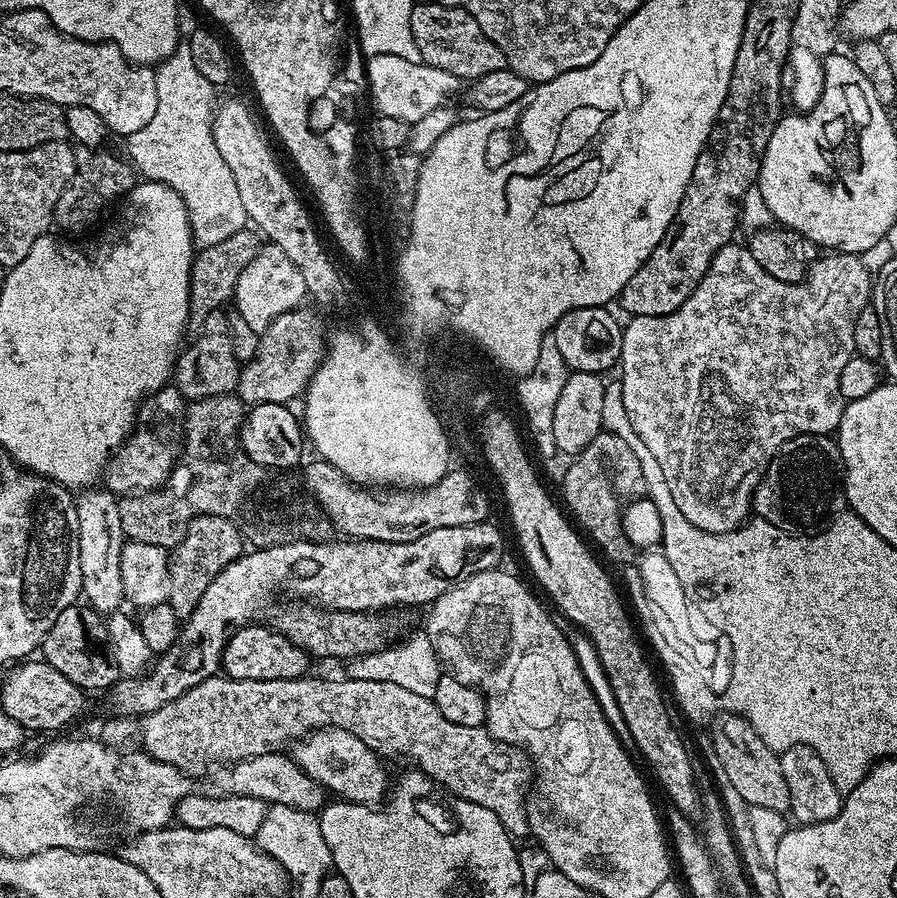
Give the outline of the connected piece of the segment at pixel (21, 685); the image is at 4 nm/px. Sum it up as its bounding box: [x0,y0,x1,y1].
[2,658,85,733]

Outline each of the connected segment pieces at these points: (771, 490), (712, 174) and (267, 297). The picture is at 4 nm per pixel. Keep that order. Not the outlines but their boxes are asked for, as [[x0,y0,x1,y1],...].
[[752,434,846,532],[620,100,773,316],[234,243,306,334]]

